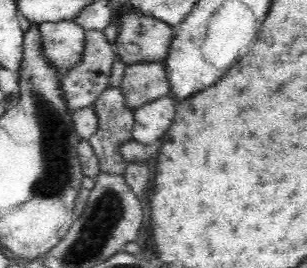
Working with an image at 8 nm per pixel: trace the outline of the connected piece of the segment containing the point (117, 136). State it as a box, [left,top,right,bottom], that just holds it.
[89,86,134,176]

